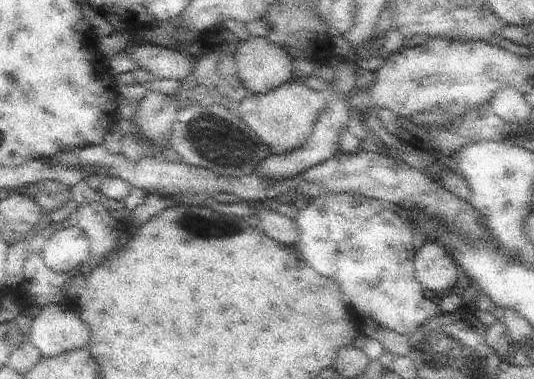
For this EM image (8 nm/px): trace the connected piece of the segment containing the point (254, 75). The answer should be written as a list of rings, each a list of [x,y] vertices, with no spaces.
[[[267,38],[237,42],[234,56],[238,77],[249,94],[267,94],[292,79],[294,60]]]

